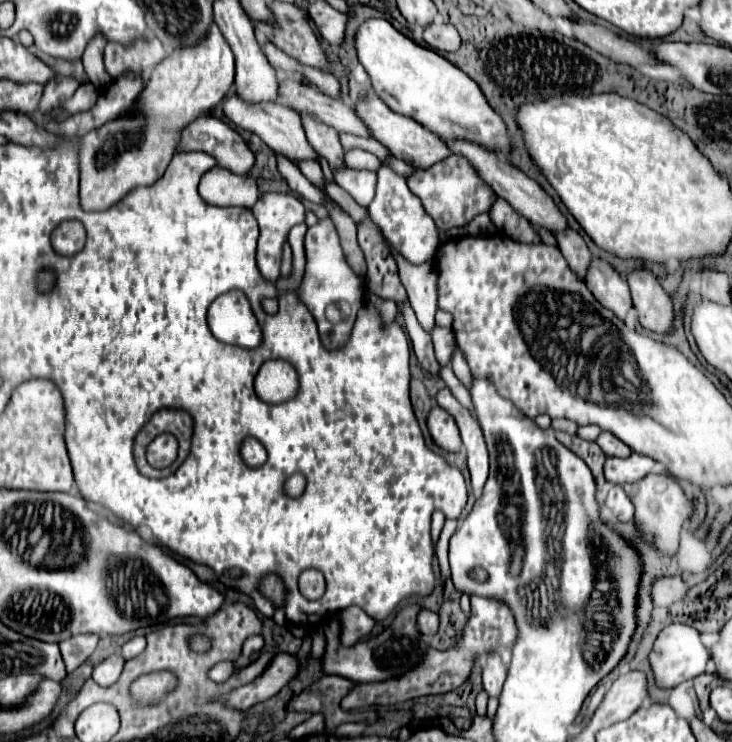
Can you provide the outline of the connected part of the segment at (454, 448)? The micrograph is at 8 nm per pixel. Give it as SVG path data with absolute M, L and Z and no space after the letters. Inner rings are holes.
M433 406L429 418L427 418L427 426L431 432L433 442L447 452L461 452L461 438L459 438L459 428L455 424L455 420L439 406Z

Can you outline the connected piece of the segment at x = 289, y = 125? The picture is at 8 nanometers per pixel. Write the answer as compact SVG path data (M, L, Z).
M233 90L227 94L223 104L225 104L223 112L233 124L241 126L243 130L257 134L273 152L279 152L293 162L319 160L319 154L315 152L315 148L307 142L307 136L305 136L305 130L303 130L303 124L301 124L301 114L297 114L295 108L291 110L291 106L281 106L281 104L251 106L251 104L245 104Z

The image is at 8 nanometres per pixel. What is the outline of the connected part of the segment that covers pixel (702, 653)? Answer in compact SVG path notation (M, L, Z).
M685 624L665 626L659 632L659 636L657 636L657 640L655 640L655 644L653 644L647 658L649 658L651 672L655 676L655 684L659 688L675 688L677 684L699 676L701 672L705 672L705 666L711 660L709 650L701 644L699 632L695 628L691 628L691 626L685 626Z

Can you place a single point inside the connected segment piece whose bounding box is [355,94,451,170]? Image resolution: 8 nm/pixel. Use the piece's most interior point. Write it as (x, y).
(409, 141)

